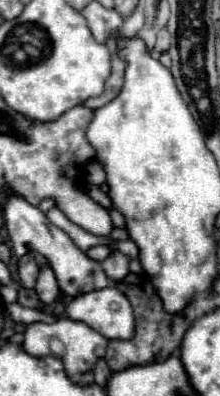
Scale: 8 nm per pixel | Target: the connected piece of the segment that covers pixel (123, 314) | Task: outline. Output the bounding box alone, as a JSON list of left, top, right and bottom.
[66,287,134,339]

